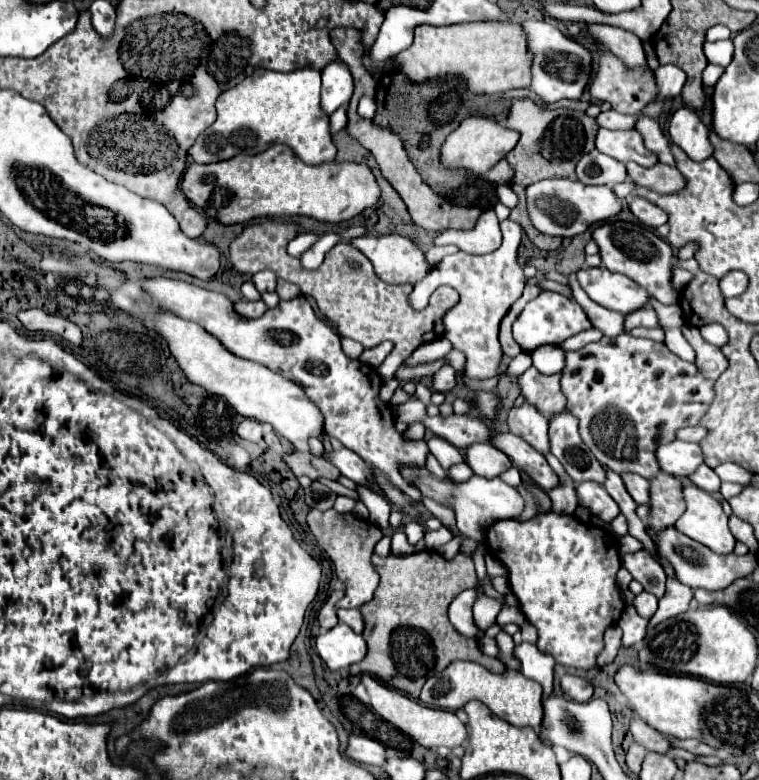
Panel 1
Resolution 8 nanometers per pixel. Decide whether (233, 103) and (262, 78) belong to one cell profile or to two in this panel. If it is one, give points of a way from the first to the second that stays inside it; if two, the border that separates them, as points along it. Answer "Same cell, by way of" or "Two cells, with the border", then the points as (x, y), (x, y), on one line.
Same cell, by way of (254, 101)

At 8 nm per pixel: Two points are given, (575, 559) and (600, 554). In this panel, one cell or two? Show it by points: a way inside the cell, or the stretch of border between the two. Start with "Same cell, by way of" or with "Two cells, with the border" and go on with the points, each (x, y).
Same cell, by way of (588, 556)

